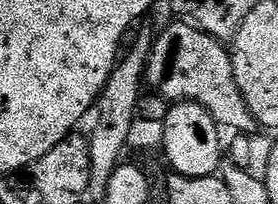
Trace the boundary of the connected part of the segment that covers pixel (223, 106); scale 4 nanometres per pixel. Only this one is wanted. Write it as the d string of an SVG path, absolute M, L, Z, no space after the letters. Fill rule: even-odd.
M182 20L175 23L175 26L168 27L154 39L147 62L145 85L153 93L161 94L171 104L195 102L197 106L203 106L223 131L253 135L256 123L236 84L230 50L217 38L205 34L193 24Z

